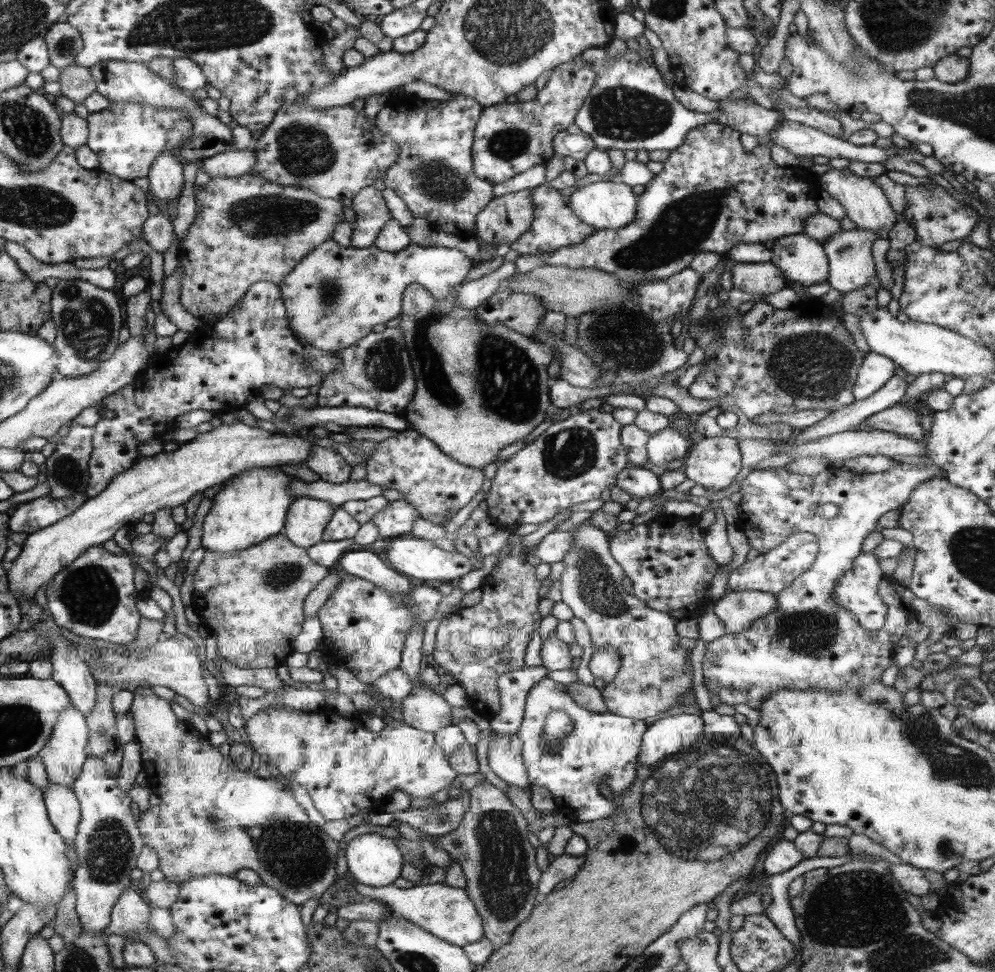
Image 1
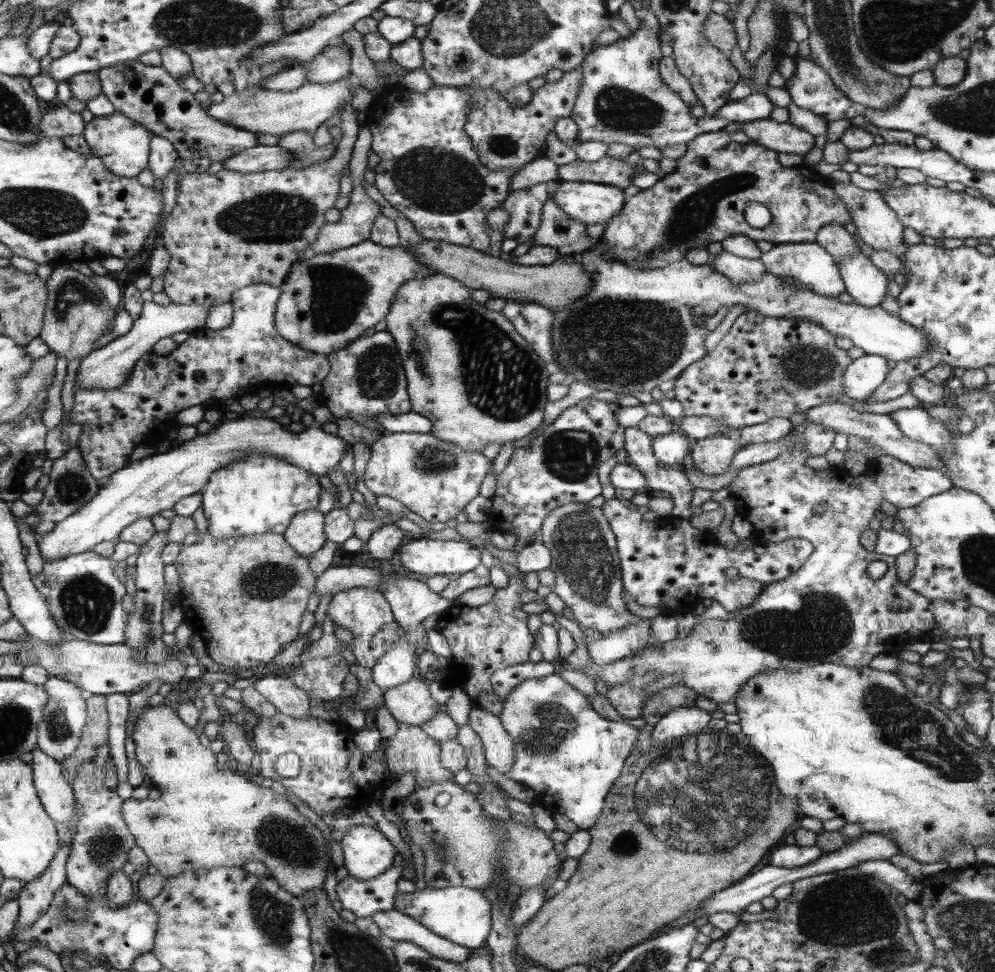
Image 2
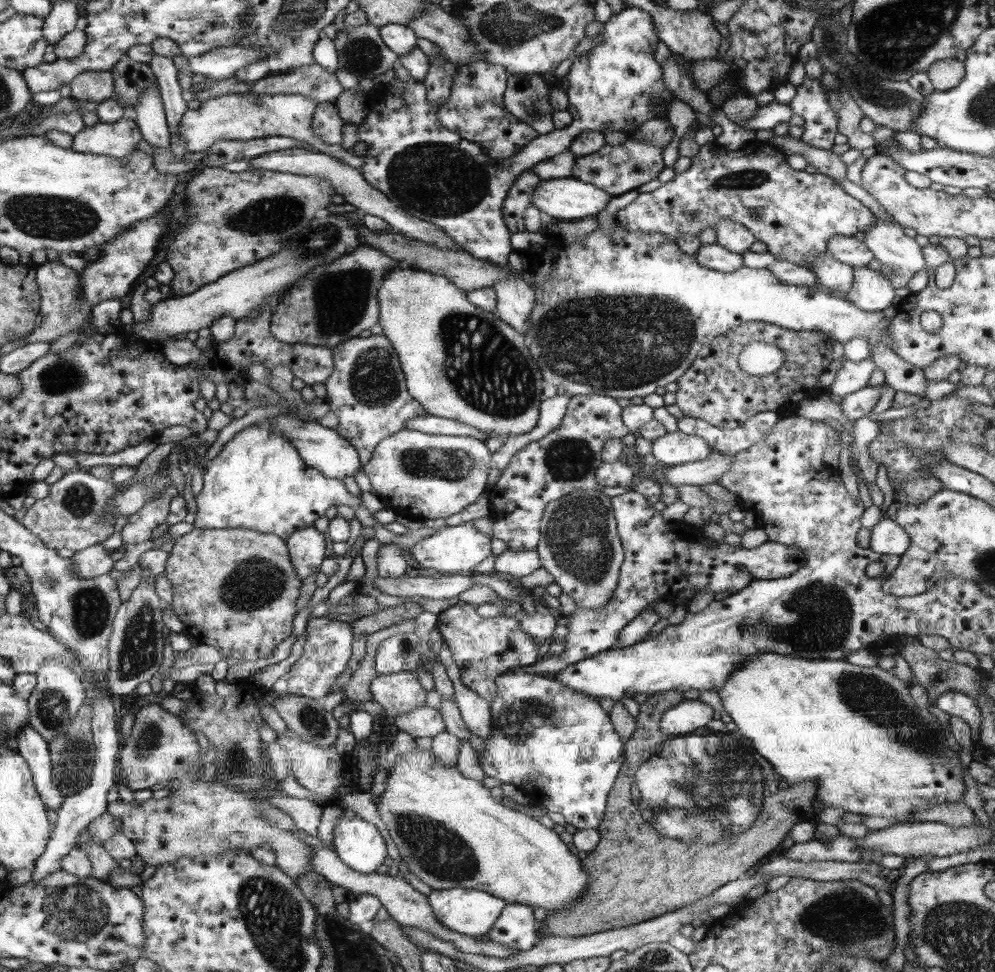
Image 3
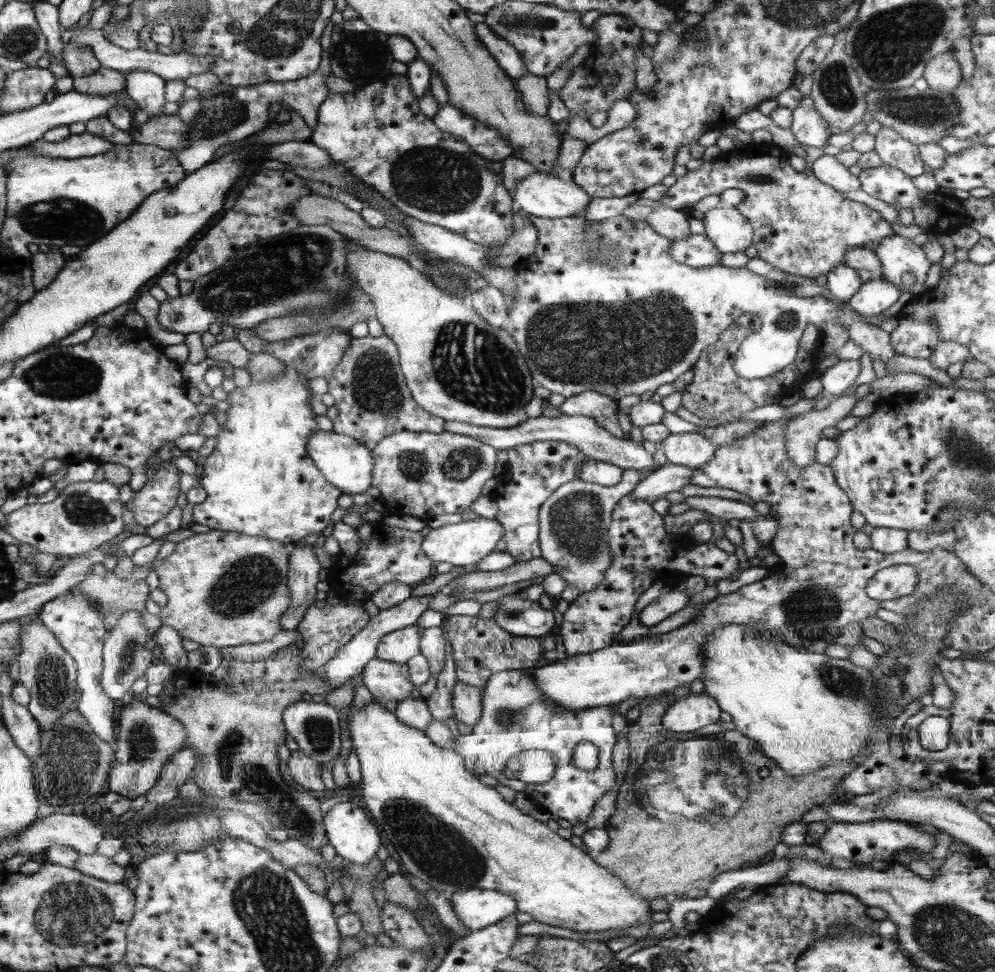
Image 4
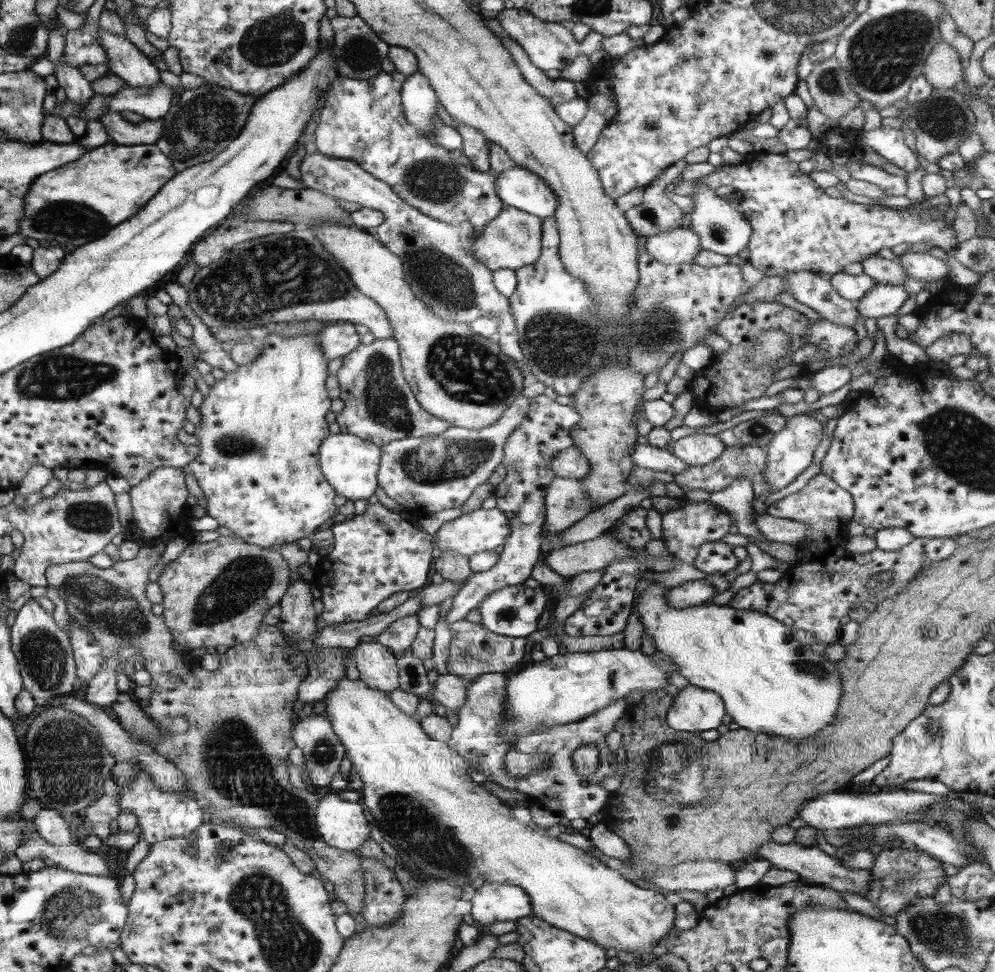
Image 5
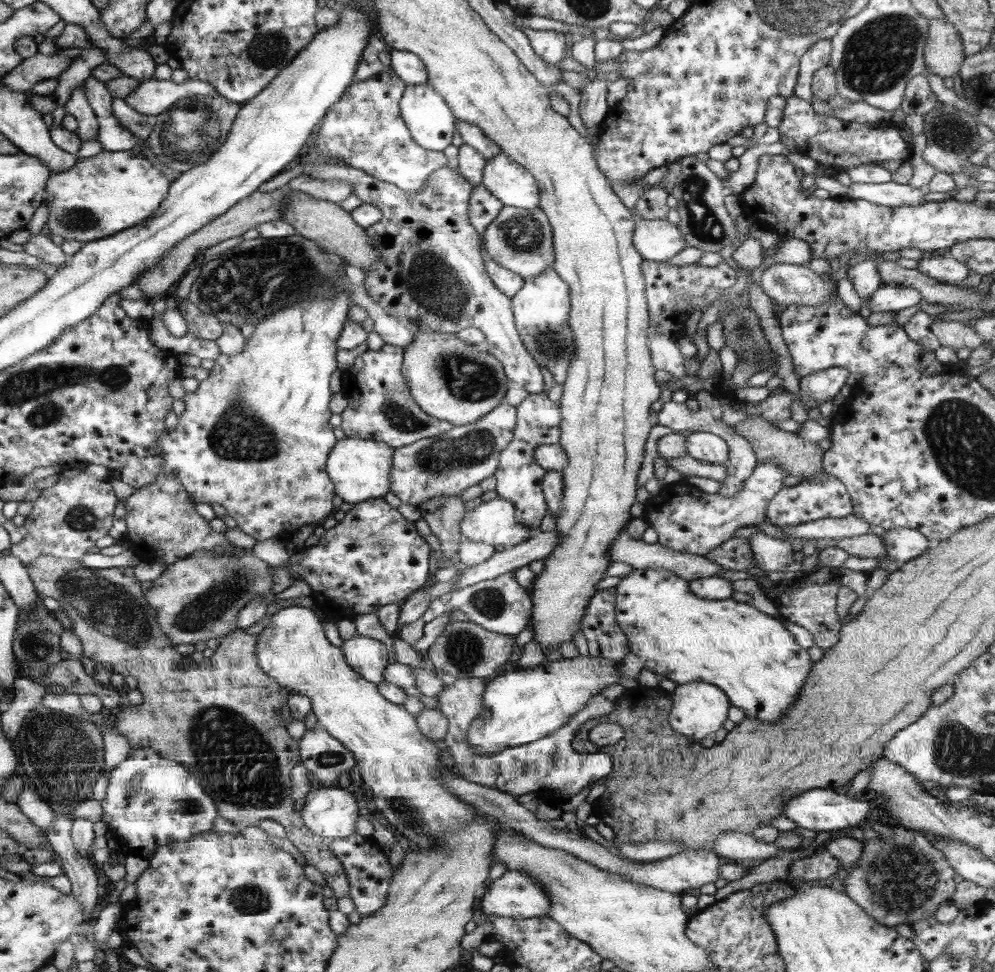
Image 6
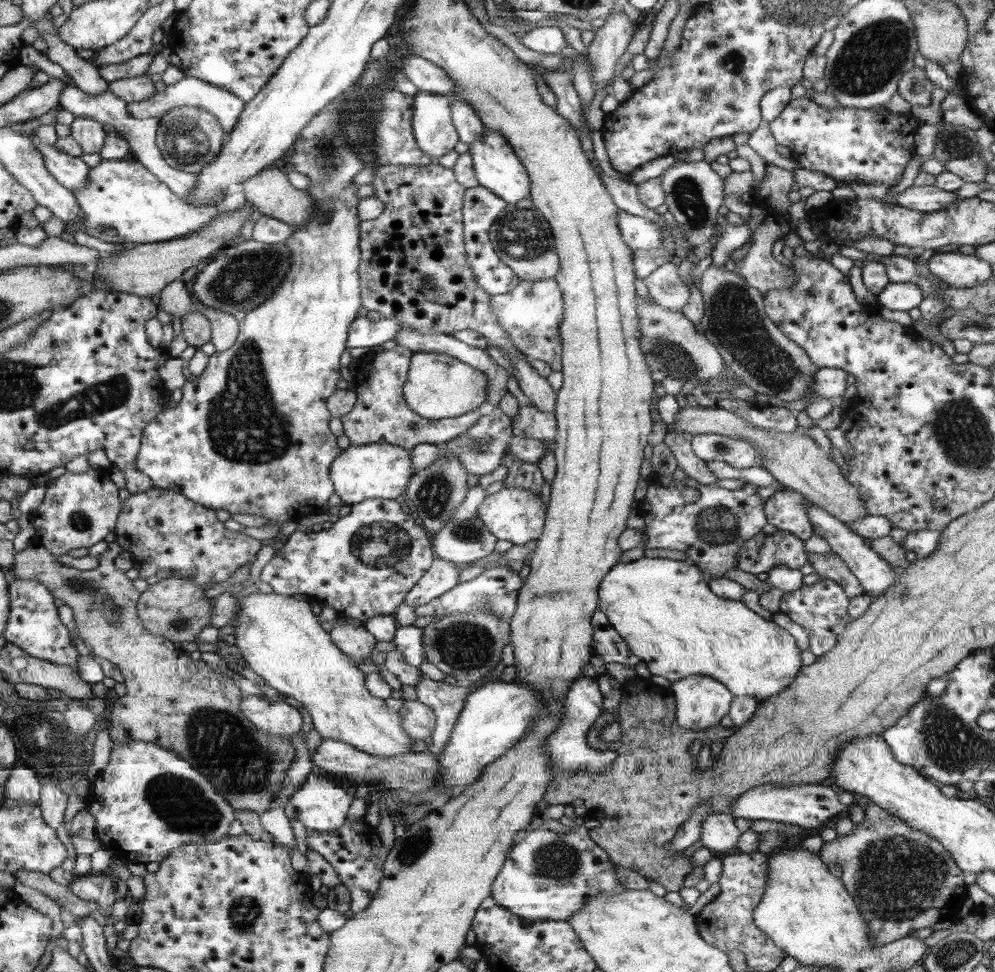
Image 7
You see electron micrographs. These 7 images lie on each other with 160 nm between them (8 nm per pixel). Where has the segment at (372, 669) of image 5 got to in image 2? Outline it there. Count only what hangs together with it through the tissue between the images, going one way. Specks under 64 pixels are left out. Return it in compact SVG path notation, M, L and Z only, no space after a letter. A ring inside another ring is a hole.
M415 676L404 684L383 691L385 707L399 722L410 726L427 724L439 712L440 702L431 694L430 686Z

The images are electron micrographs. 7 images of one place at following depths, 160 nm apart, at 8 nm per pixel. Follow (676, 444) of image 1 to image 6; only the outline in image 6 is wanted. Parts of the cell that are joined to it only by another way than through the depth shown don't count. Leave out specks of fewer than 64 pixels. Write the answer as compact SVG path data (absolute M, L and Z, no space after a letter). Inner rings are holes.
M692 431L686 437L685 449L692 458L709 464L724 465L730 457L727 442L710 432Z

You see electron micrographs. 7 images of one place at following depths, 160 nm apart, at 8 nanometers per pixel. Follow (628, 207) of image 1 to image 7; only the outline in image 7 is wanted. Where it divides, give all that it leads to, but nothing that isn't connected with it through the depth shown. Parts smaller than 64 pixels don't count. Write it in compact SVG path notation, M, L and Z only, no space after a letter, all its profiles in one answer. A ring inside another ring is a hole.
M484 128L484 137L474 144L470 144L469 151L472 155L474 174L480 186L492 191L507 204L515 205L516 202L529 198L531 195L529 174L517 154L513 152L513 148L498 131Z

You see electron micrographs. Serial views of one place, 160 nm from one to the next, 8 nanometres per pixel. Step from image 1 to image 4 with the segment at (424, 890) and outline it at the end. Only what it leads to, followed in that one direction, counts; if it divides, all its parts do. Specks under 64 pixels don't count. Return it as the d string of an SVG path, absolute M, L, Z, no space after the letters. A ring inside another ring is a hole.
M469 888L448 895L457 918L471 931L492 926L517 910L516 901L495 890Z

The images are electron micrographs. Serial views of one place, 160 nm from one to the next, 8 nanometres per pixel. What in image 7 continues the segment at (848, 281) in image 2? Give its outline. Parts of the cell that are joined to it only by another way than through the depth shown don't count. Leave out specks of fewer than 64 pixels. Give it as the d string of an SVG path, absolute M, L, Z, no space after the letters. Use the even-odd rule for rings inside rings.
M911 282L890 283L877 295L878 304L890 310L908 312L923 301L923 294L918 285Z

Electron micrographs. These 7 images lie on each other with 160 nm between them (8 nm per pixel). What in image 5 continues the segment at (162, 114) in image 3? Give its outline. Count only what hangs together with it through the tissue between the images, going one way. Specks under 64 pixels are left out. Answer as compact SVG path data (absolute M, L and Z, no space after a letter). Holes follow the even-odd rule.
M98 26L100 44L108 56L108 68L132 88L156 86L161 82L160 71L152 60L142 54L126 36L110 34Z

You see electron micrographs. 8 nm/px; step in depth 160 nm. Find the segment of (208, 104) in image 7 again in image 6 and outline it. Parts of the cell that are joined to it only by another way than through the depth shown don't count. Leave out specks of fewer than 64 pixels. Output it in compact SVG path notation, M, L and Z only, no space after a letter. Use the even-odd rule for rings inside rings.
M157 77L145 79L131 93L125 96L125 101L140 114L154 119L171 108L181 98L198 95L219 95L209 82L188 79L182 84L176 84L172 79L159 80Z

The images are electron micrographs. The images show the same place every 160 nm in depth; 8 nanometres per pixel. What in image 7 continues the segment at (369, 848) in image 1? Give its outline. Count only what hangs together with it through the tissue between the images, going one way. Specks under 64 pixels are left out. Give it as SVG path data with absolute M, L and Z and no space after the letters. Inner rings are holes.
M311 772L291 800L297 818L307 829L335 832L346 823L352 796L346 788Z

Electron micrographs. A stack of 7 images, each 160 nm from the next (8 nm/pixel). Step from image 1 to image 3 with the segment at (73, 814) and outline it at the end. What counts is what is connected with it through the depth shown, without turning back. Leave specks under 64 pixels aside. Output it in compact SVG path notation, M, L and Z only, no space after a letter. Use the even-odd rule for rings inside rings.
M28 722L16 732L16 740L18 740L17 752L30 764L35 789L39 790L40 798L43 798L48 808L58 810L65 798L53 781L52 759L47 740Z

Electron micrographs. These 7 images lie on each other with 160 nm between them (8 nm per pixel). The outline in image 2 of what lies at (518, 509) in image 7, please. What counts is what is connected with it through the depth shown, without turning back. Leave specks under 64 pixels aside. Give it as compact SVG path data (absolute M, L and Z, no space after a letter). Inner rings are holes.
M437 537L407 539L398 550L398 558L400 558L400 564L406 571L410 570L410 572L426 574L428 577L436 576L436 574L438 576L443 574L447 577L465 575L481 563L480 550L472 547L468 540L441 540Z

